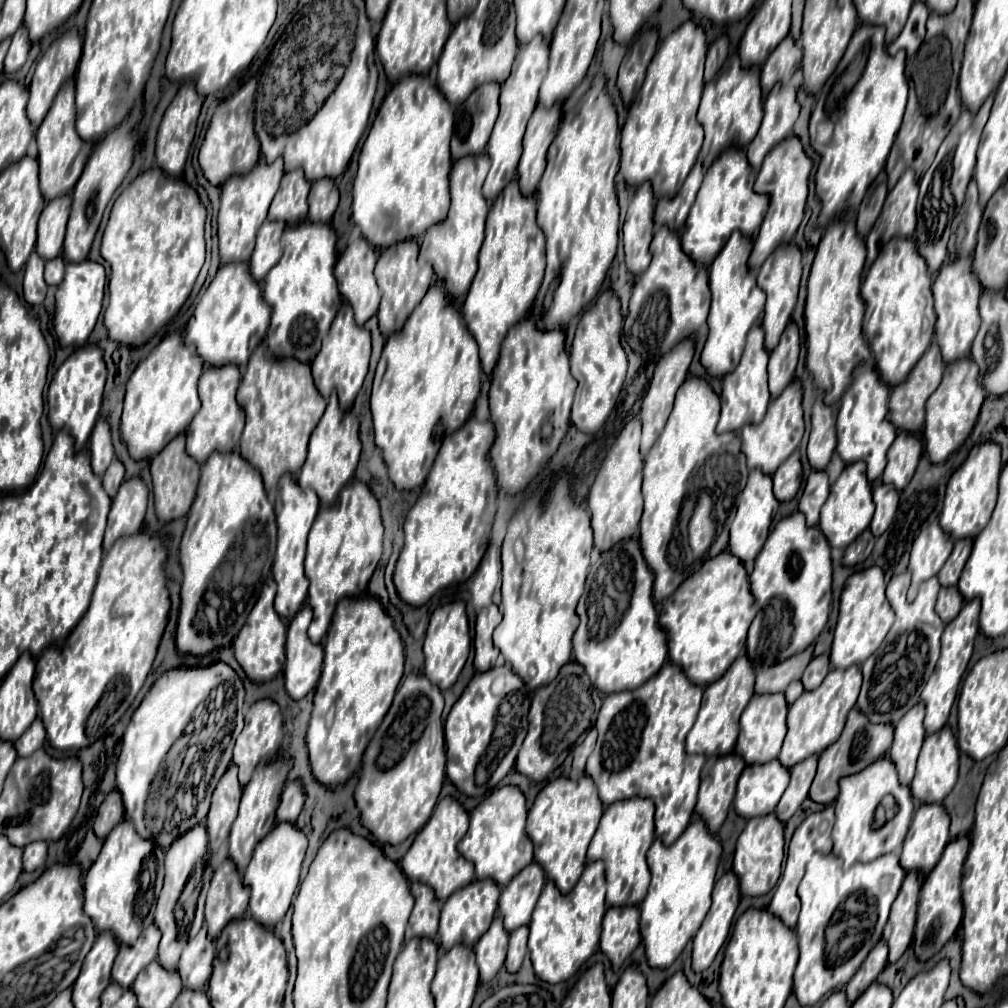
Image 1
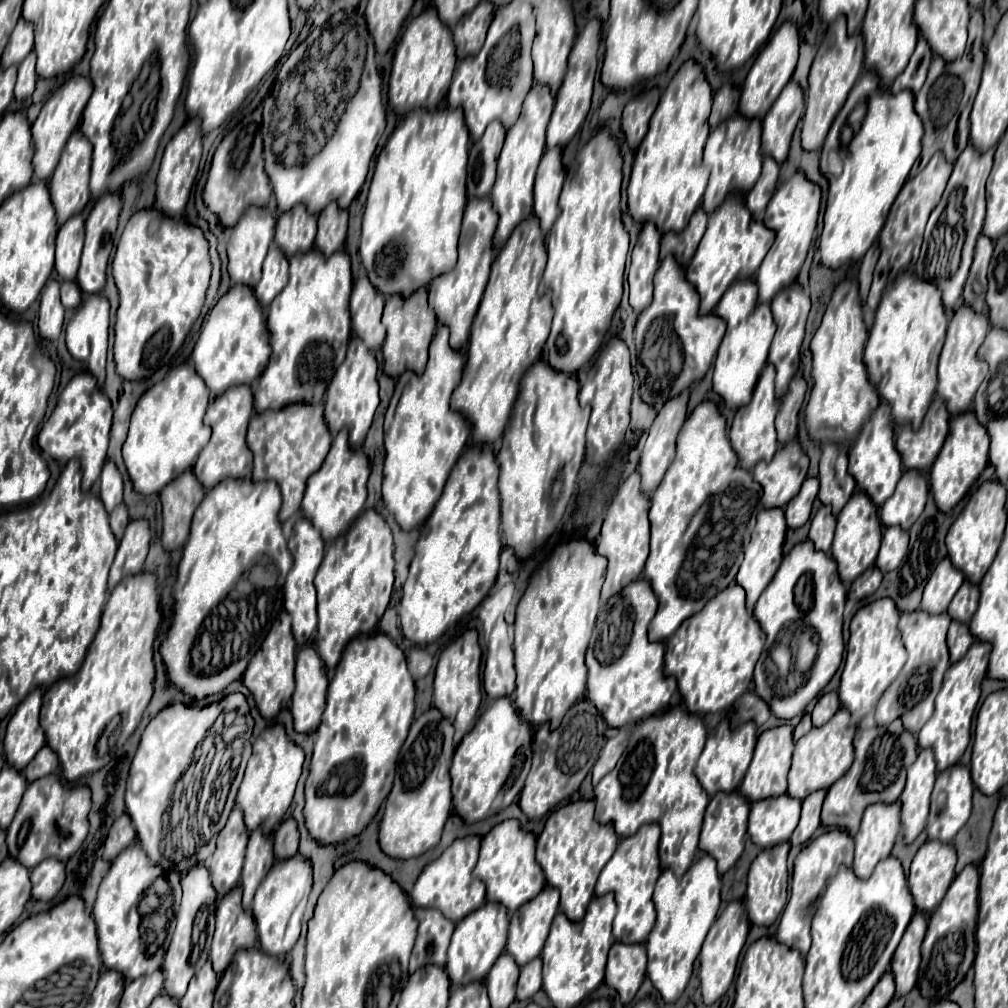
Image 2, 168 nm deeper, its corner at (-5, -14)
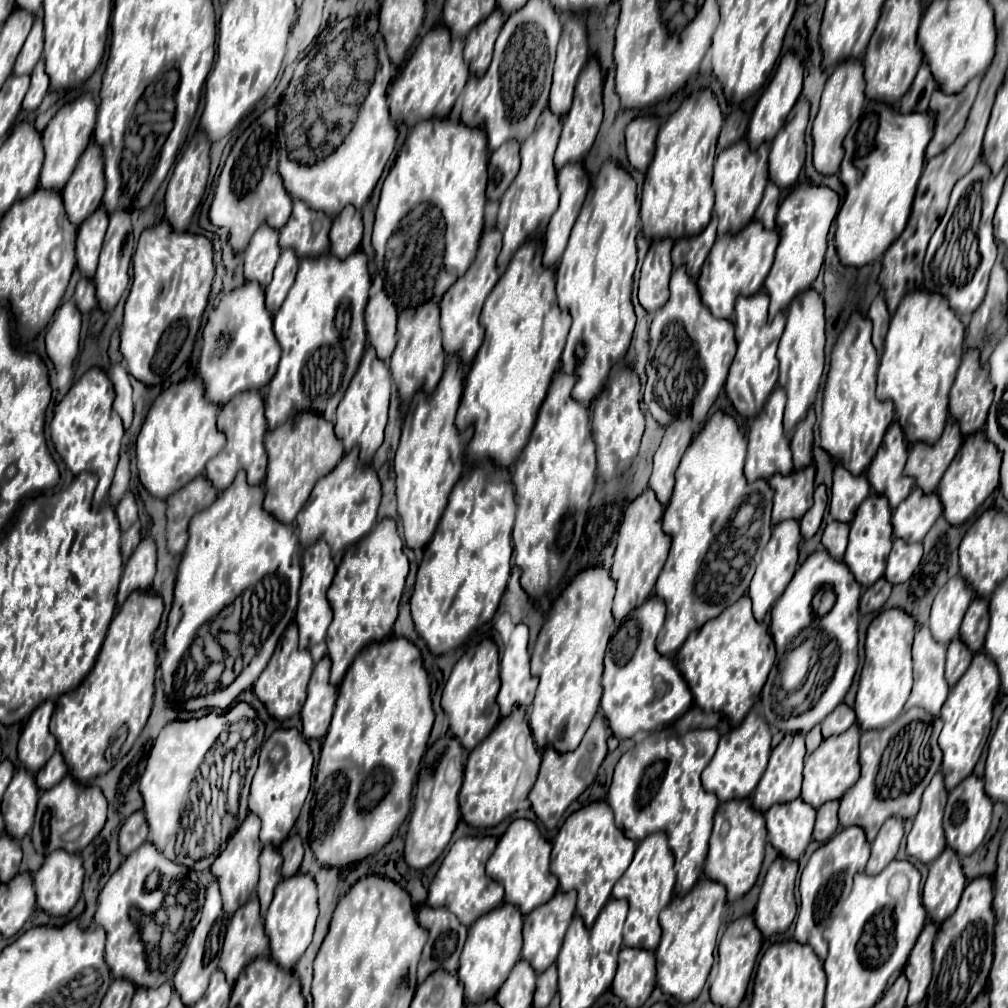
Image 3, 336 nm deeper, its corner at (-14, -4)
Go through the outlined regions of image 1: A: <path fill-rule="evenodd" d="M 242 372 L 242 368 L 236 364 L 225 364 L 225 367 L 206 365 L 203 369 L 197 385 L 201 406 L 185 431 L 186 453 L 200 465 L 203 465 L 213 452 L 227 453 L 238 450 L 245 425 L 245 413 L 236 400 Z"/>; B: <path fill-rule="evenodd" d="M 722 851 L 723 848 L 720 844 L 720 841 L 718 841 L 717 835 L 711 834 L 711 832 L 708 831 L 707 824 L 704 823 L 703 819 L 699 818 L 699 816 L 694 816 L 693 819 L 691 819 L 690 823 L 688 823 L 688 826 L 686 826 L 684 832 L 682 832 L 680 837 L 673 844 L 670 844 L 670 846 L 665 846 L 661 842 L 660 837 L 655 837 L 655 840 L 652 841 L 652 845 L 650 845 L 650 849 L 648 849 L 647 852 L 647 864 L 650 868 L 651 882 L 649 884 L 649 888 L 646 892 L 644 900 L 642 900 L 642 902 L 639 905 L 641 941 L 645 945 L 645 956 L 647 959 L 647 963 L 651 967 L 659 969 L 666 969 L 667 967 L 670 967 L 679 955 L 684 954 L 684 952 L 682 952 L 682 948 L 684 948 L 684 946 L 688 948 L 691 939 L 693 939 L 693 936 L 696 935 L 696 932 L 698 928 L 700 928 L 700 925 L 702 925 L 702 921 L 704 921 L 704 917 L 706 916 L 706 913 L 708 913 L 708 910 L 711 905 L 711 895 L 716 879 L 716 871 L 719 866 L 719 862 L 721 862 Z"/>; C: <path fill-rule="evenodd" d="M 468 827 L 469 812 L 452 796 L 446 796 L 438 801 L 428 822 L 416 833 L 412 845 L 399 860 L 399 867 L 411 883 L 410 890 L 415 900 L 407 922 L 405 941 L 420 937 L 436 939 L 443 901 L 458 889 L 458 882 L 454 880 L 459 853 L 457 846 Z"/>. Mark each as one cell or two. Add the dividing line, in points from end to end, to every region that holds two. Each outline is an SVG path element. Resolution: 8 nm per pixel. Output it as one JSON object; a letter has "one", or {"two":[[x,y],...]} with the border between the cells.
{"A":"one","B":"one","C":{"two":[[410,882],[425,883],[434,892],[434,896],[442,901]]}}

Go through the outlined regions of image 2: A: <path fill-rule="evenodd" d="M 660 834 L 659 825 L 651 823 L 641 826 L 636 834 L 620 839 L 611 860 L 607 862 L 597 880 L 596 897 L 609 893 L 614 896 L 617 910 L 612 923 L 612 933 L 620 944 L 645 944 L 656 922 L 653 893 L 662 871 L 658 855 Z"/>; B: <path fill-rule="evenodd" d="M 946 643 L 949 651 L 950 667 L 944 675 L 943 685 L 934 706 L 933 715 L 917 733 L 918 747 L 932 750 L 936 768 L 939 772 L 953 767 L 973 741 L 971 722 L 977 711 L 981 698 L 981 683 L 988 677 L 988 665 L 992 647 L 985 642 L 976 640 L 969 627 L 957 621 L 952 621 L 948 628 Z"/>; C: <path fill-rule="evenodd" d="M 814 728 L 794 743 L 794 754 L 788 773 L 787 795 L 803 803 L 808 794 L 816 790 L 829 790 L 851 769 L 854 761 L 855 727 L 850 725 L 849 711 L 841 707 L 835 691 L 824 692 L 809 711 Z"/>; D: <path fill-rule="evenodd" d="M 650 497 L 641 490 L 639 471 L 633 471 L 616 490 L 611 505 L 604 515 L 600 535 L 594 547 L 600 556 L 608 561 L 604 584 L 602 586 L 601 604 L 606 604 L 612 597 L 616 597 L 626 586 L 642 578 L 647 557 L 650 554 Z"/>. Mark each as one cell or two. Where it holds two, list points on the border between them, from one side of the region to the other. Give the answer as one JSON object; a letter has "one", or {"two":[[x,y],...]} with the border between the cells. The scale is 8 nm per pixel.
{"A":"one","B":{"two":[[976,641],[958,661],[950,665]]},"C":{"two":[[841,708],[823,725],[814,727]]},"D":"one"}

